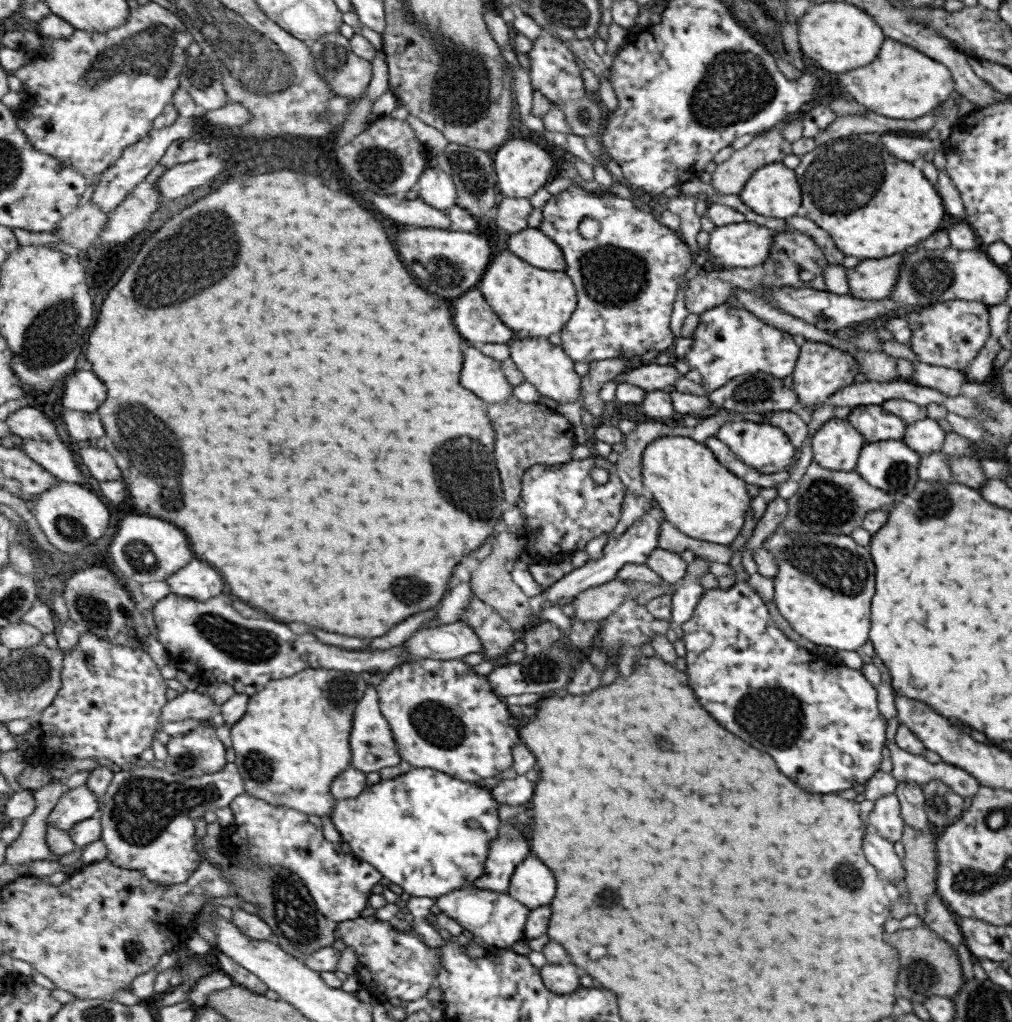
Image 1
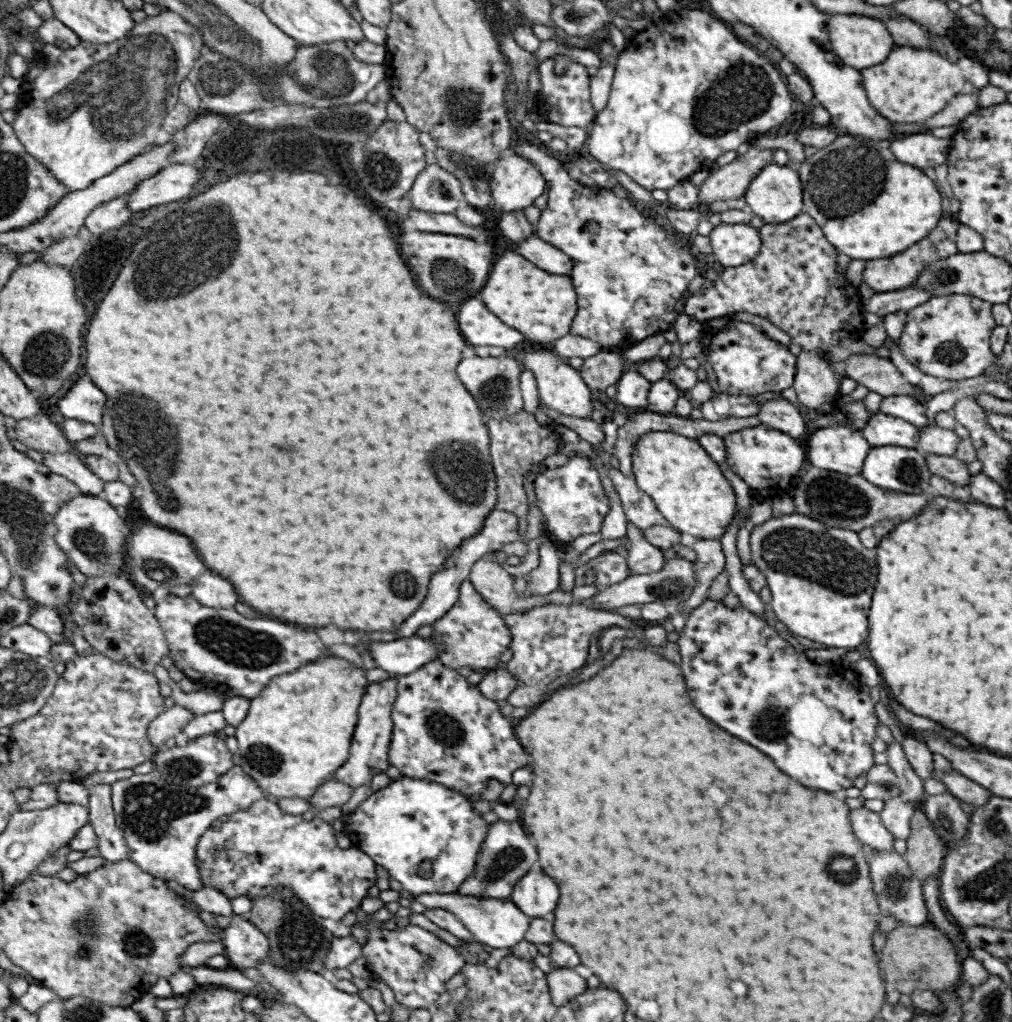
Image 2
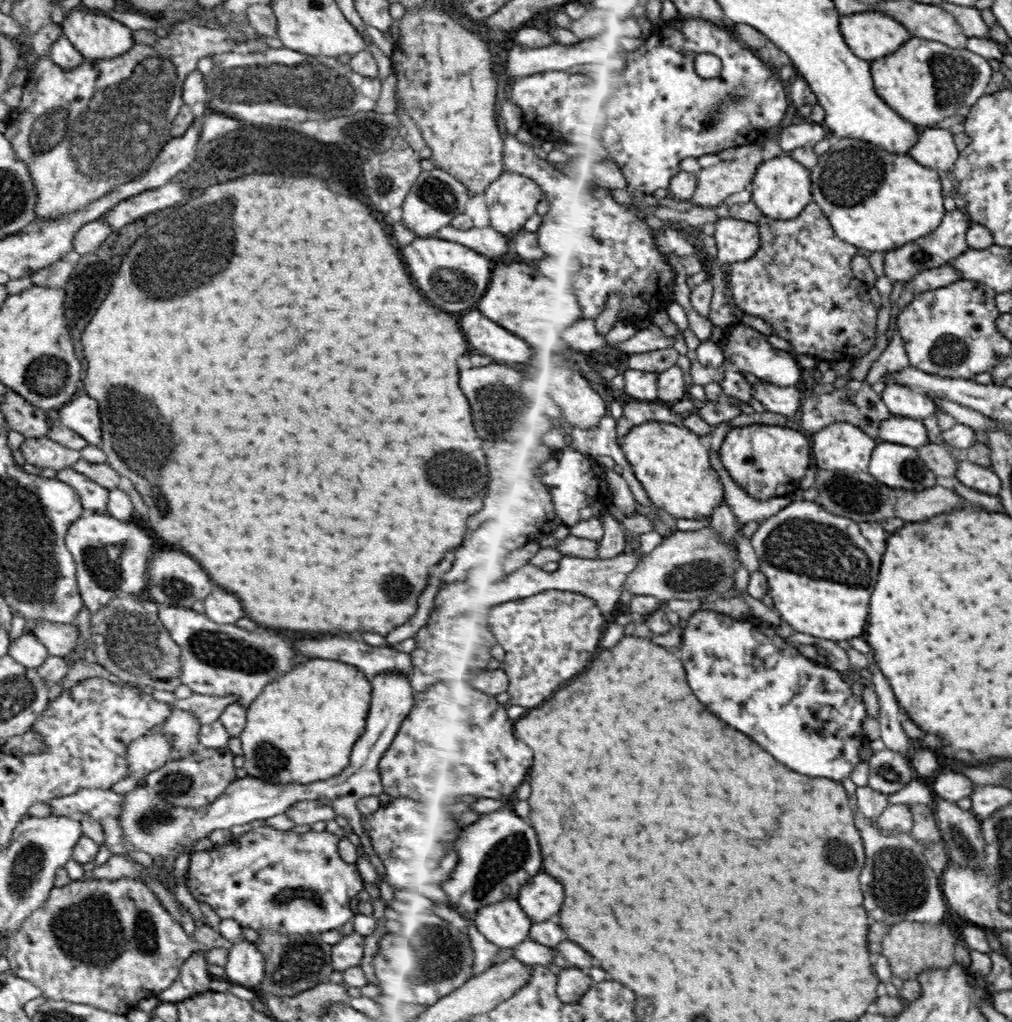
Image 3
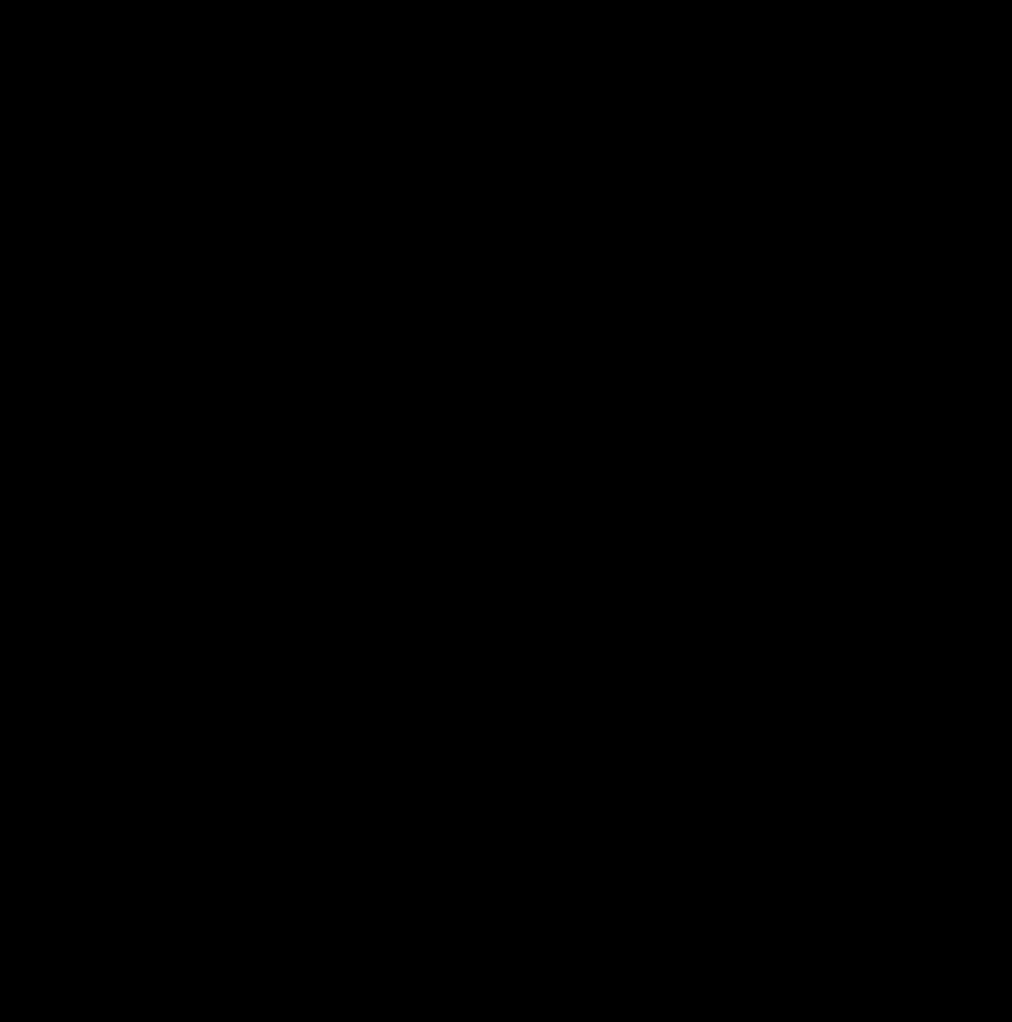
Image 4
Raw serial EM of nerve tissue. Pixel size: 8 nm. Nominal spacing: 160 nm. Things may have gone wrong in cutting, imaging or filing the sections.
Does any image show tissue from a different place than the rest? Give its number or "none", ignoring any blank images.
none

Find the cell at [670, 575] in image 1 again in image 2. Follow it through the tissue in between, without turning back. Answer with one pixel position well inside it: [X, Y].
[642, 558]

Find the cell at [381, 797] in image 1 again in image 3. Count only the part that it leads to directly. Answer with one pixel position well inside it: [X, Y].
[405, 835]

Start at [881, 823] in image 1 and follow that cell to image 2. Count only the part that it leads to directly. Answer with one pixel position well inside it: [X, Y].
[895, 814]

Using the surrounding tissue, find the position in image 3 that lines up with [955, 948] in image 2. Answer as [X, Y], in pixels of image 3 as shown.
[957, 941]

